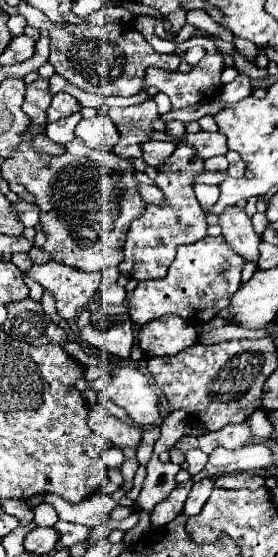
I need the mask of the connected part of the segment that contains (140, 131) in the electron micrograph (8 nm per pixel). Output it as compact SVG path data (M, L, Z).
M147 100L139 106L129 108L109 108L107 116L117 126L121 138L113 148L113 154L121 158L139 158L141 156L141 142L151 140L153 128L151 122L159 116L157 104Z

